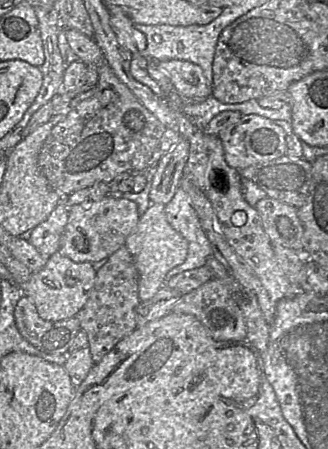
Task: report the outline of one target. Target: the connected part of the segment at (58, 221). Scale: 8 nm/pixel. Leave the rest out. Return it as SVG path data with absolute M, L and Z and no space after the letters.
M60 202L45 221L20 237L28 239L44 256L50 257L59 250L67 222L68 207Z

